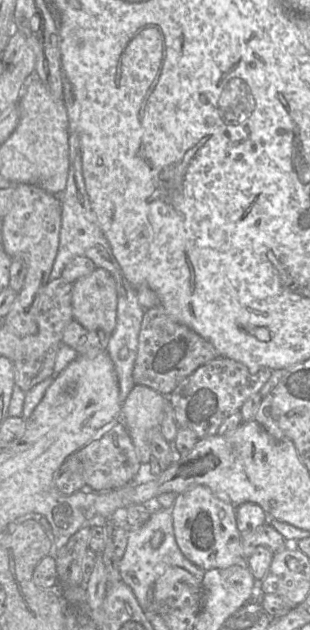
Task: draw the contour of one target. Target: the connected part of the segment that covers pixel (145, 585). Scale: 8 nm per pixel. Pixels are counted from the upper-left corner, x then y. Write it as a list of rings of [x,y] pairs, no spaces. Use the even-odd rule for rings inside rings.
[[[162,508],[151,514],[149,520],[143,526],[129,530],[125,553],[117,563],[121,579],[131,587],[144,613],[148,609],[148,601],[151,601],[152,589],[156,580],[171,566],[177,566],[188,571],[200,583],[203,580],[205,571],[189,561],[178,548],[171,509]],[[156,531],[163,532],[164,539],[158,548],[153,548],[151,539]]]

